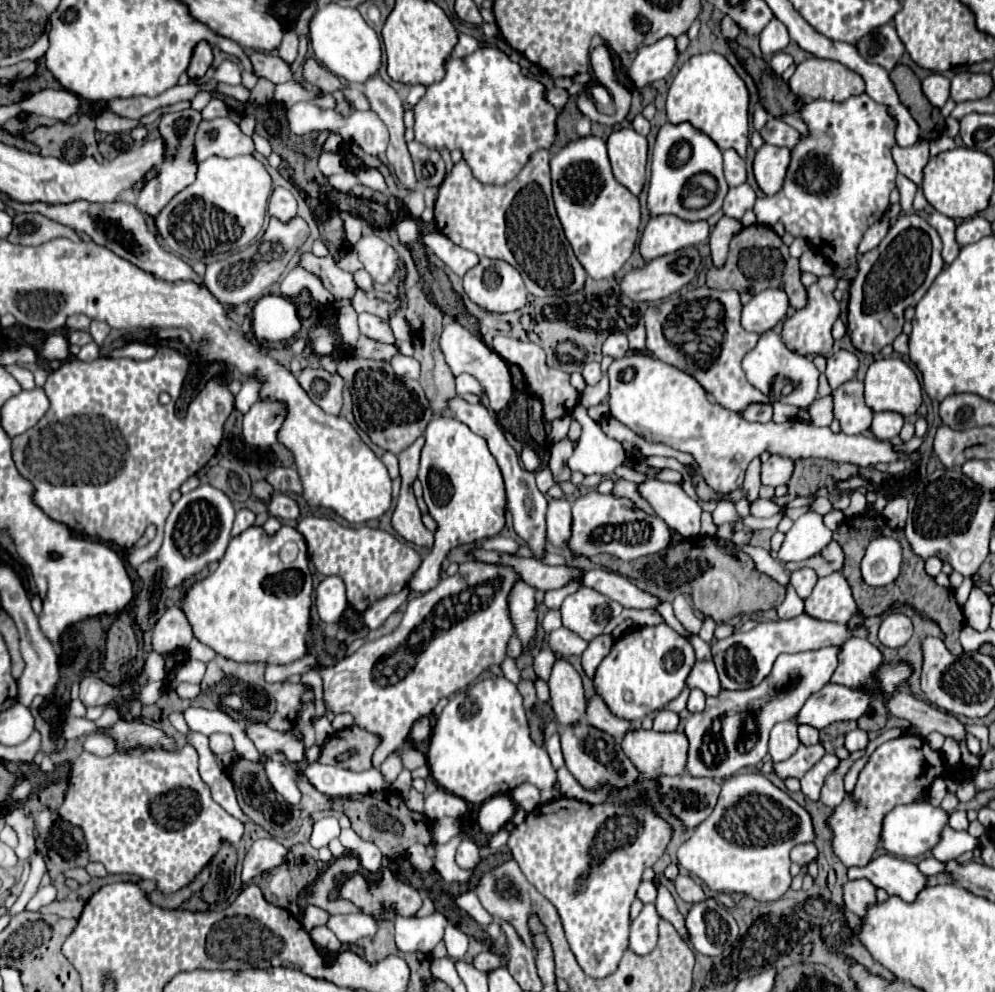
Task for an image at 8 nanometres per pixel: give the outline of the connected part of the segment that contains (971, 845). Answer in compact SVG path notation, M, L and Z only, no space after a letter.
M947 826L943 830L941 842L931 852L937 860L949 862L949 860L957 860L961 854L971 852L975 848L977 848L977 838L973 838L969 832L957 832Z

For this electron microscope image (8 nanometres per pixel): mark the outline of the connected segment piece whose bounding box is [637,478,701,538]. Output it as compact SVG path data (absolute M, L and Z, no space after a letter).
M645 478L645 482L637 486L637 492L651 504L657 516L663 518L671 530L679 532L683 538L699 534L701 506L689 498L679 484Z

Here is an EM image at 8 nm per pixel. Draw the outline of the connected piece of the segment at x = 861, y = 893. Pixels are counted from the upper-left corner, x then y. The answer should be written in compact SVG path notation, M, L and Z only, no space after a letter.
M849 880L843 886L843 904L857 916L863 916L865 910L875 904L875 888L869 880Z

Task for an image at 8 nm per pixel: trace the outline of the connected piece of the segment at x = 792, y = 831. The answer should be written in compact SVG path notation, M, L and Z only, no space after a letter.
M739 774L725 780L715 810L695 828L693 836L679 846L677 860L683 870L687 870L691 876L697 876L711 892L745 892L755 900L769 902L781 898L791 886L791 848L795 844L813 840L813 824L805 808L801 808L775 784L771 784L763 774Z

